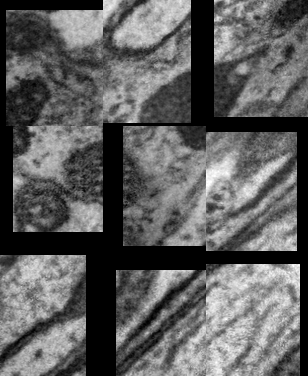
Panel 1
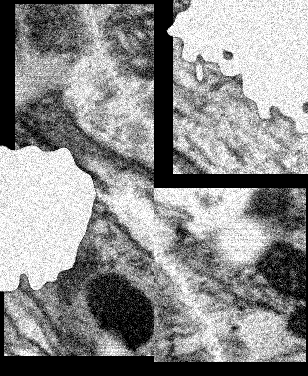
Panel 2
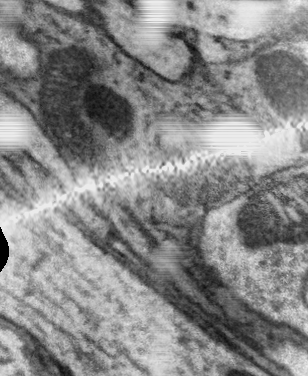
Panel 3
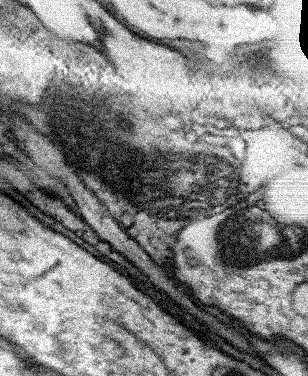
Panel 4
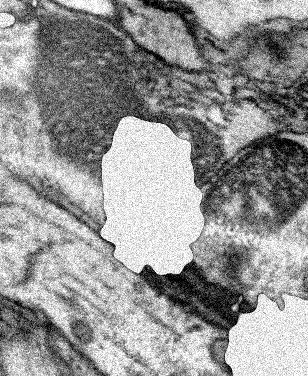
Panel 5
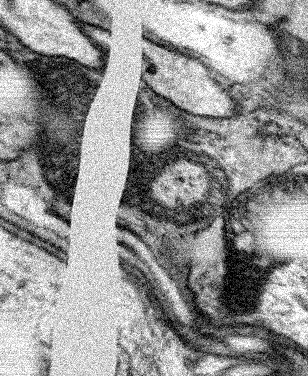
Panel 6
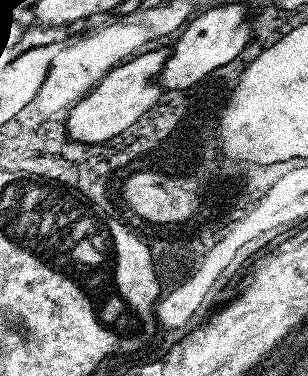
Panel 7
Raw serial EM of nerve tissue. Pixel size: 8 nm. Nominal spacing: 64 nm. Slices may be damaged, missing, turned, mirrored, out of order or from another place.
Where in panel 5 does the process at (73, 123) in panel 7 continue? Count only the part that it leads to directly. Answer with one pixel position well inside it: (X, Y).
(164, 33)

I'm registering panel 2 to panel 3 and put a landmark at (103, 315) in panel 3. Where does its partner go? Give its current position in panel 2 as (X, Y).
(281, 148)

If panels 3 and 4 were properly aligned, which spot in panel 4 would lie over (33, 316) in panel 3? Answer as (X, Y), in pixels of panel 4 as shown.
(22, 333)

